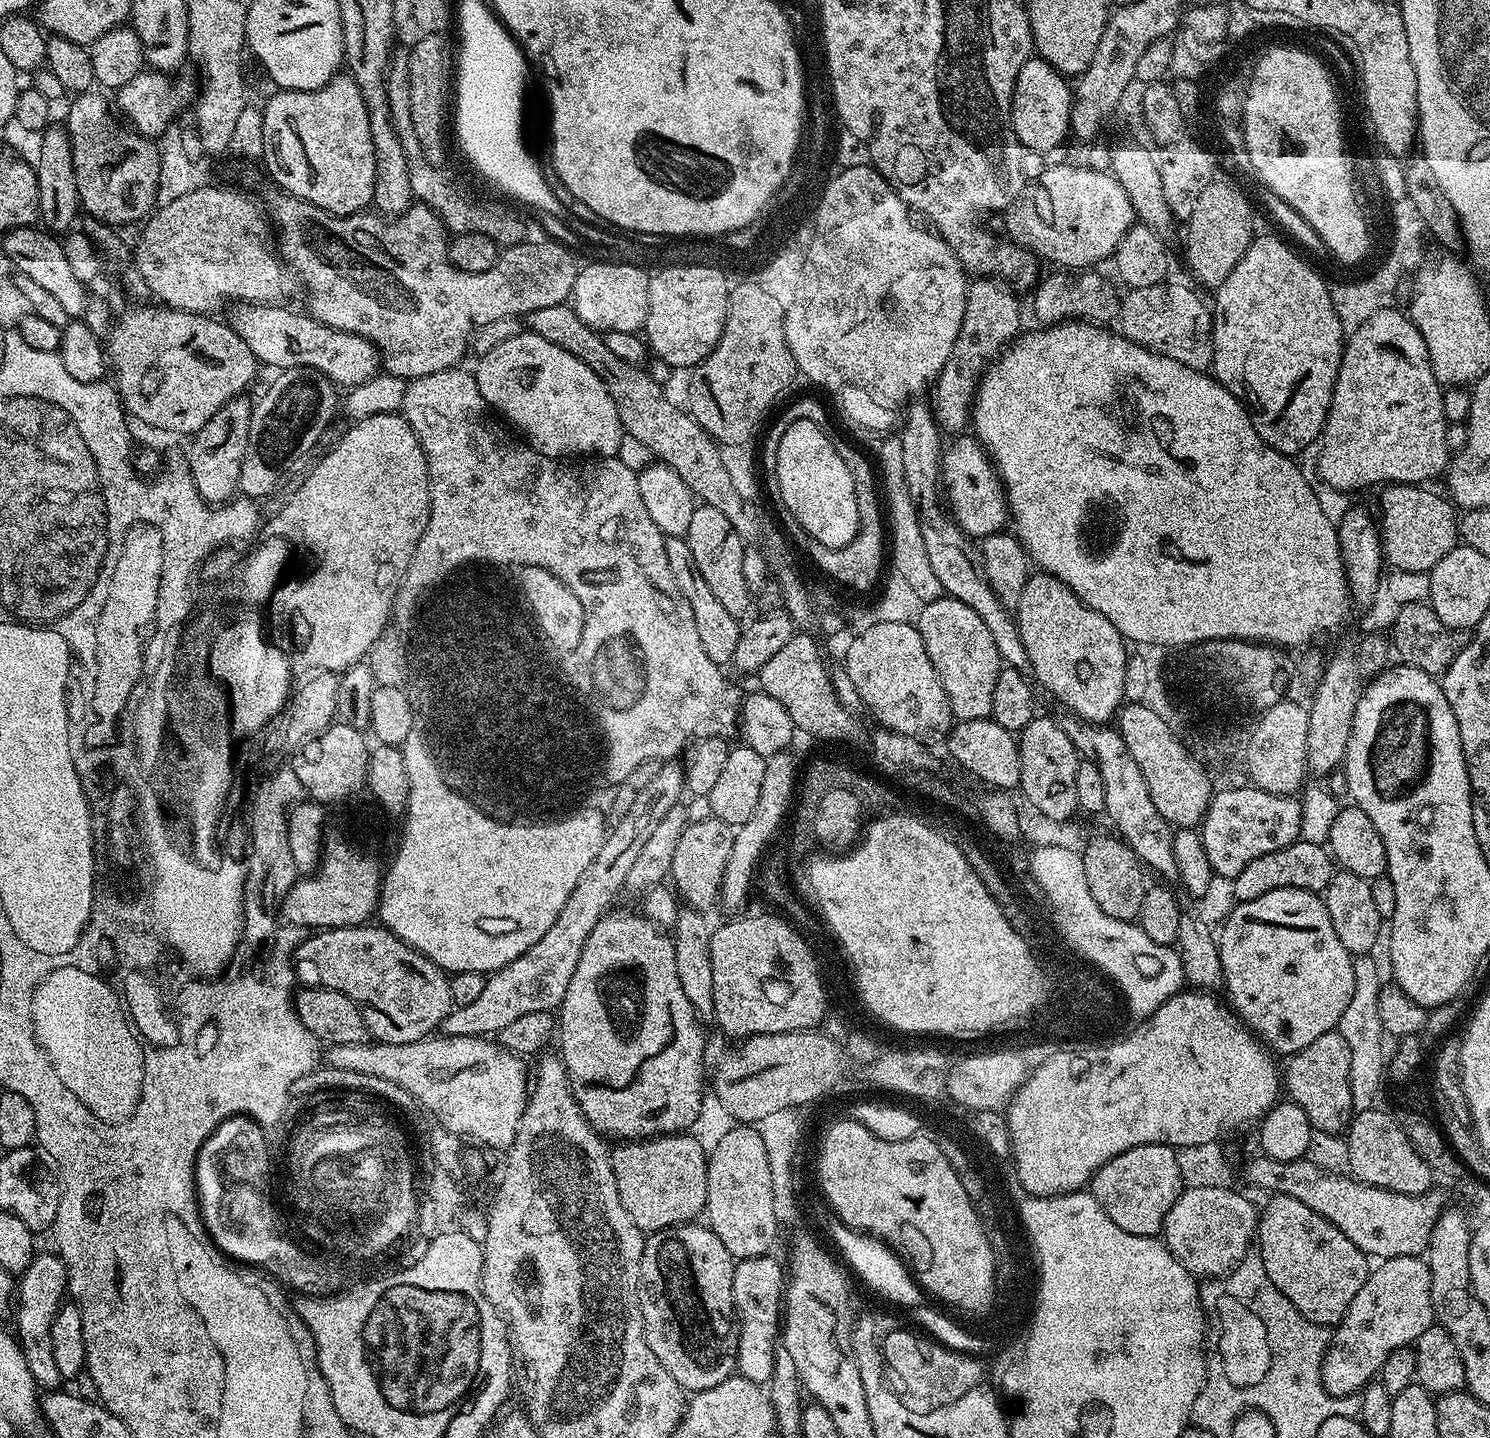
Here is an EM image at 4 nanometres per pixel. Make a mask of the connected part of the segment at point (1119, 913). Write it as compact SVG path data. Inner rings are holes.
M1115 835L1105 840L1092 840L1088 849L1083 849L1086 882L1090 886L1090 898L1098 902L1102 914L1110 914L1110 918L1135 921L1142 910L1142 898L1146 898L1149 881L1144 881L1145 865L1141 863L1134 850L1124 840Z

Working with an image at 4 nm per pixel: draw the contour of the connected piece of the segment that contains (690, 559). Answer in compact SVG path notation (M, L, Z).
M667 537L664 545L666 546L666 562L670 562L672 580L687 600L690 610L694 610L694 626L698 626L698 639L702 642L702 650L710 654L714 663L721 666L727 665L732 659L734 650L738 650L738 638L742 631L741 621L734 614L729 614L722 606L722 602L718 602L718 598L714 598L710 586L706 583L706 578L702 578L702 573L694 562L694 554L685 537Z

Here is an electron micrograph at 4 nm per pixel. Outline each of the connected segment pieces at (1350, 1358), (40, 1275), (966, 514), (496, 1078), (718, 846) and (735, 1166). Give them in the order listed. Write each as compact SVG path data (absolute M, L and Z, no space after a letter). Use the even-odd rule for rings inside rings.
M1399 1256L1389 1260L1380 1260L1369 1271L1366 1282L1362 1282L1362 1290L1354 1294L1354 1302L1346 1310L1340 1323L1335 1325L1331 1333L1328 1349L1324 1355L1322 1382L1331 1396L1354 1396L1368 1384L1368 1379L1379 1373L1382 1362L1394 1354L1394 1350L1415 1345L1418 1337L1430 1327L1433 1327L1432 1299L1430 1298L1430 1270L1427 1259L1420 1256Z
M51 1251L33 1255L26 1270L19 1273L18 1283L14 1288L14 1313L20 1348L24 1351L26 1366L34 1378L37 1389L56 1390L62 1381L58 1374L58 1365L54 1363L54 1350L48 1340L48 1333L56 1317L57 1310L65 1303L68 1292L68 1271L59 1255ZM20 1331L20 1332L19 1332Z
M968 434L953 440L956 441L953 442L952 449L949 452L947 449L940 461L942 484L943 487L948 487L947 507L950 509L950 515L966 535L973 538L992 536L1001 531L1010 520L1010 505L1000 477L996 475L988 453L978 440Z
M433 1034L426 1040L405 1044L333 1044L327 1049L326 1064L338 1070L358 1070L359 1075L386 1078L386 1082L394 1082L410 1093L440 1127L461 1138L469 1136L480 1144L489 1144L501 1150L507 1149L514 1142L520 1119L528 1105L530 1068L524 1065L527 1063L521 1057L506 1050L492 1038Z
M715 818L704 822L688 823L686 830L682 830L682 838L678 838L678 847L674 849L670 880L679 899L687 907L707 910L706 908L718 904L720 887L724 881L733 846L733 825Z
M732 1126L729 1132L720 1136L720 1141L710 1148L708 1158L708 1177L706 1178L706 1206L704 1212L707 1227L714 1234L726 1250L730 1250L733 1260L745 1260L746 1258L758 1258L769 1255L773 1251L772 1243L776 1240L778 1223L774 1214L774 1191L769 1179L769 1159L766 1156L765 1143L756 1126Z

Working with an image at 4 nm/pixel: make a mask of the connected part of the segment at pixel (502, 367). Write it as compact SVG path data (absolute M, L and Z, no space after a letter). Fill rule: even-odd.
M525 330L517 337L505 335L502 340L501 344L494 345L481 358L480 365L474 368L478 390L489 409L503 417L517 433L524 432L520 433L523 439L543 456L615 457L620 451L620 443L626 433L620 426L614 398L610 398L606 386L602 386L598 374L594 374L594 370L590 370L586 362L578 362L574 354L562 350L562 346L554 346L554 342L546 342L546 338L538 338L538 334L533 332Z

